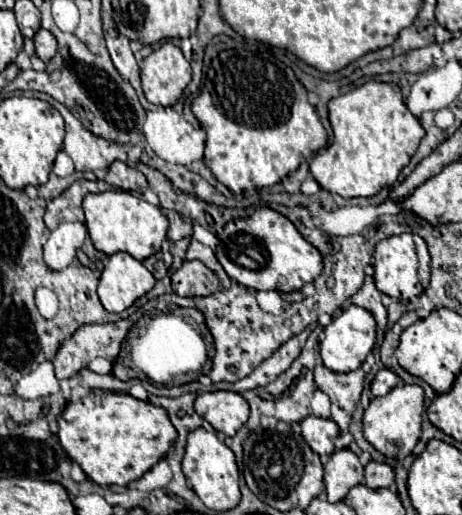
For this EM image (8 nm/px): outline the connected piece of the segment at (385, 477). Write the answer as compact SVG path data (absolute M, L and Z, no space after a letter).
M370 460L364 470L366 470L366 486L370 488L388 488L394 482L394 470L384 462Z

